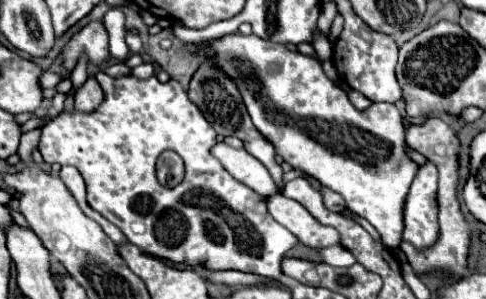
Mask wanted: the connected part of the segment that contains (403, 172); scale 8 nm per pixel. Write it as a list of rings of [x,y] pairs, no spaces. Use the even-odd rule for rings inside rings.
[[[231,33],[219,37],[203,49],[203,57],[231,77],[243,97],[253,125],[273,143],[277,155],[281,155],[293,169],[303,169],[303,173],[341,193],[347,207],[365,217],[377,229],[387,249],[399,247],[403,231],[403,201],[417,173],[417,163],[405,155],[405,129],[393,103],[373,103],[369,109],[359,111],[351,105],[347,93],[323,73],[317,59],[287,49],[285,45],[263,41],[255,35]]]

